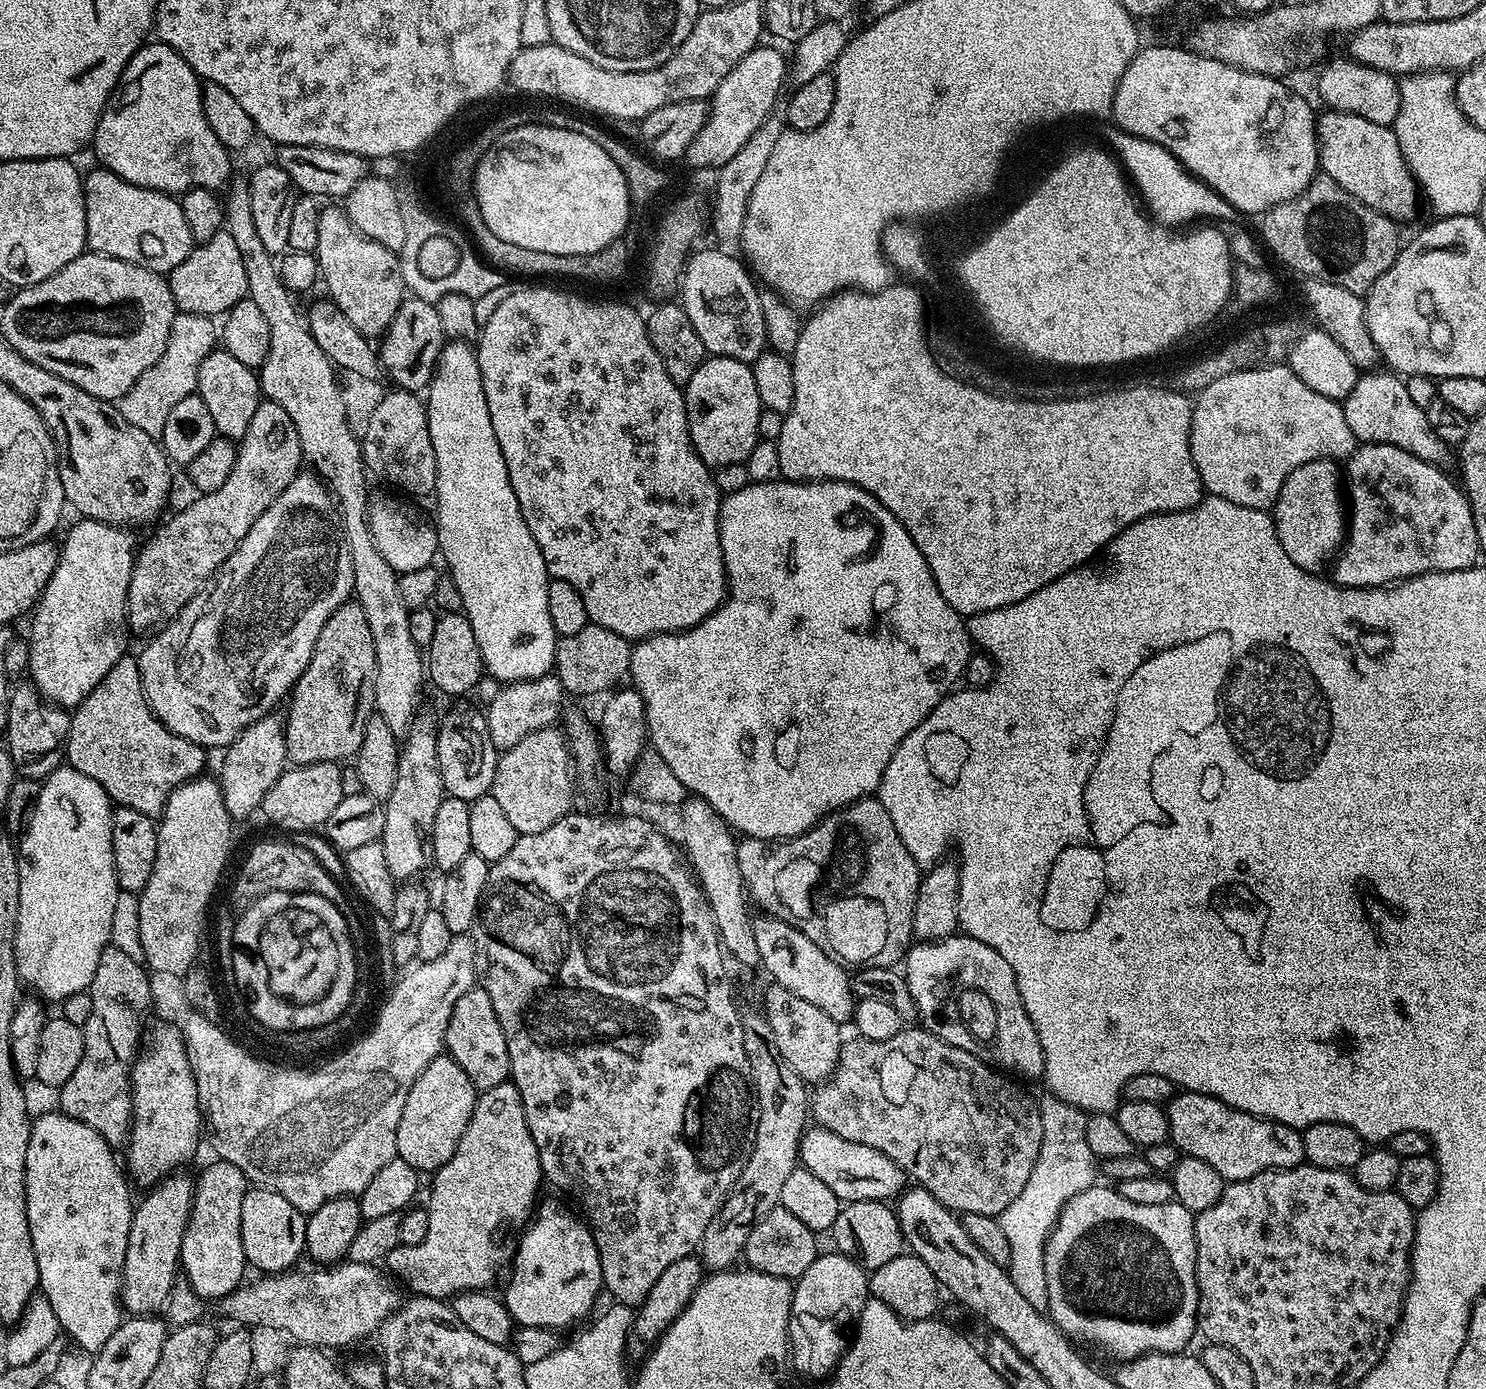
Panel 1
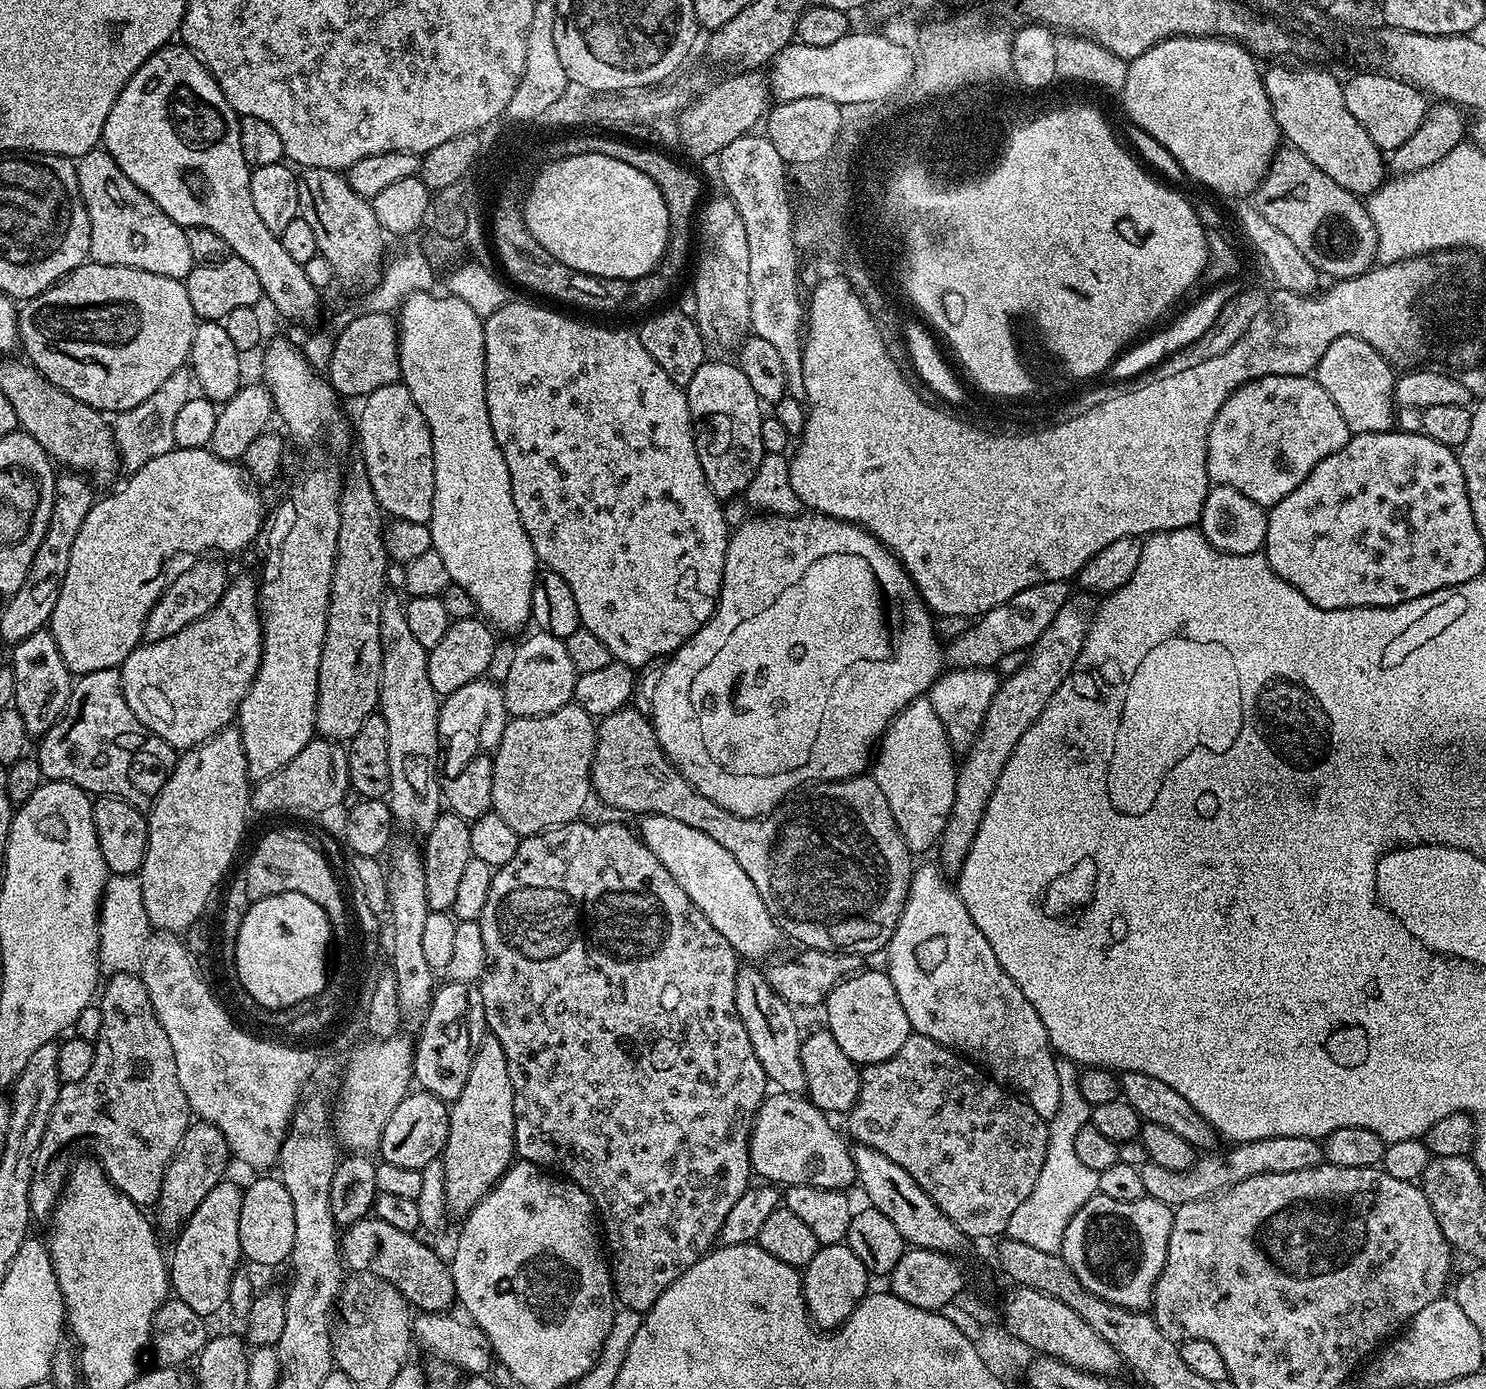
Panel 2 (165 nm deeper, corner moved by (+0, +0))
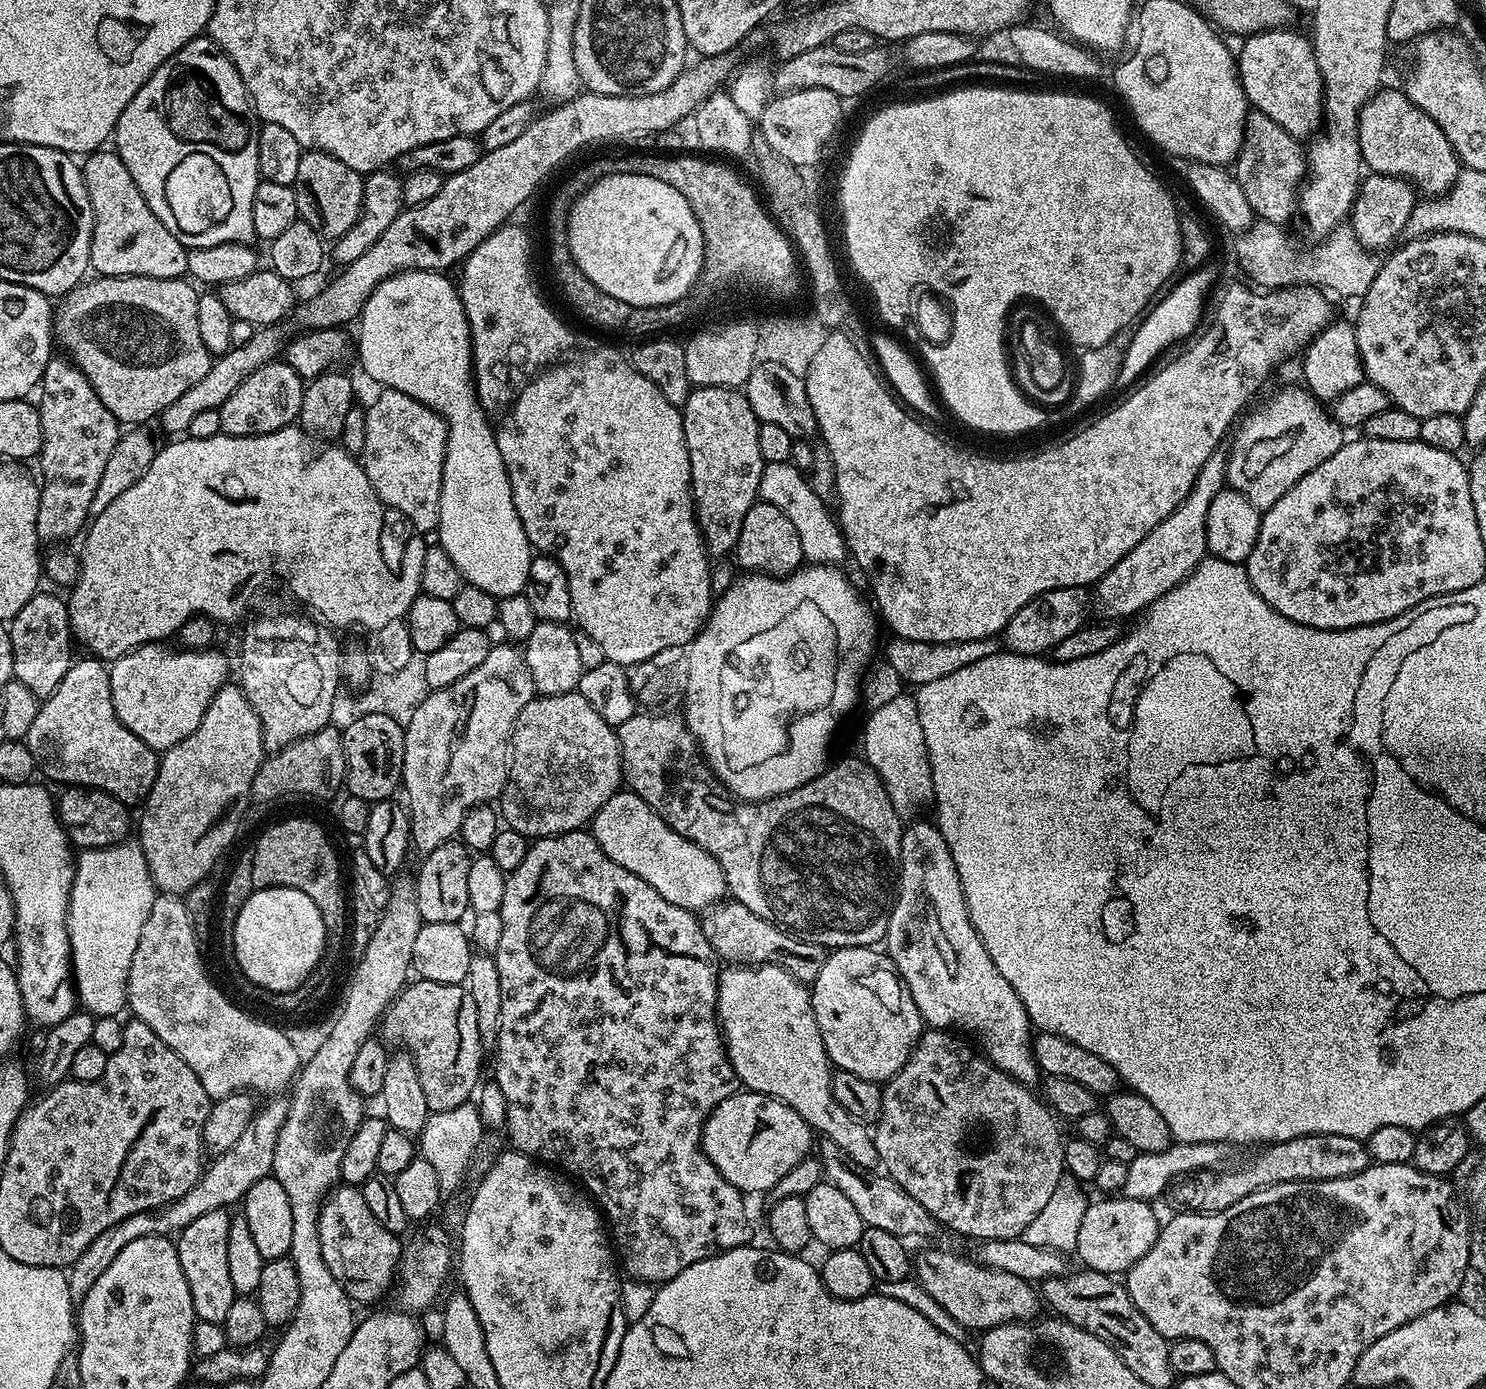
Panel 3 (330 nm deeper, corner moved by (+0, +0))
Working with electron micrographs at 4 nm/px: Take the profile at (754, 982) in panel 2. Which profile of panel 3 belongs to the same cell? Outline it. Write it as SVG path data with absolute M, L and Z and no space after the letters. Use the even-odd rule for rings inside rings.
M820 1136L817 1139L816 1154L824 1168L825 1179L838 1186L842 1194L850 1199L867 1227L886 1230L887 1233L894 1233L902 1238L909 1238L908 1236L912 1234L932 1236L940 1230L940 1225L933 1215L894 1183L890 1176L858 1166L830 1138Z

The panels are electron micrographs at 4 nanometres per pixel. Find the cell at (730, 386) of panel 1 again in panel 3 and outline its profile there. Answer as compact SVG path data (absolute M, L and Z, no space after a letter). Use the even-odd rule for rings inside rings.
M693 387L682 411L686 450L690 454L692 502L696 509L696 521L700 524L700 533L704 535L704 545L708 547L709 557L724 556L727 552L729 555L738 542L746 512L760 495L760 479L765 466L762 450L758 450L758 430L761 423L757 420L747 396L743 391L734 388Z

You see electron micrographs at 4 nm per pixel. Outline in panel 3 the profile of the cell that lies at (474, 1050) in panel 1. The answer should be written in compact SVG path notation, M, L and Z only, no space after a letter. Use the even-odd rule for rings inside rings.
M413 979L385 1009L383 1026L385 1041L401 1040L409 1048L407 1051L416 1063L429 1113L453 1110L473 1099L472 1091L480 1080L480 1067L484 1064L486 1050L478 1034L474 998L470 998L463 984Z

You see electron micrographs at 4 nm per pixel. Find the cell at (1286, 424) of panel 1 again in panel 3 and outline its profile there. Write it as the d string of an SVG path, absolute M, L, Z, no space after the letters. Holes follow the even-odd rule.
M1307 387L1284 388L1272 396L1244 425L1241 423L1231 437L1232 449L1227 449L1227 487L1245 495L1259 510L1267 510L1294 486L1314 466L1322 466L1330 454L1346 443L1345 429L1332 417L1331 411L1317 400Z

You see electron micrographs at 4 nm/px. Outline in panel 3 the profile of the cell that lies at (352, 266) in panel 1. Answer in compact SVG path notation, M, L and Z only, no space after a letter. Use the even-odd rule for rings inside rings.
M305 151L302 162L298 162L298 174L294 185L298 198L298 217L305 220L325 241L335 242L339 236L346 234L362 206L364 193L364 176L350 170L346 162L338 162L325 152Z

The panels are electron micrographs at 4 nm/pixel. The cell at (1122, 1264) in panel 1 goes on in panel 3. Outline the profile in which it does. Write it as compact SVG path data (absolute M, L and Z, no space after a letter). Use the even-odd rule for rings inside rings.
M1096 1198L1089 1203L1086 1214L1082 1214L1082 1227L1078 1229L1078 1242L1074 1249L1075 1255L1080 1255L1080 1260L1085 1269L1094 1272L1107 1272L1109 1274L1124 1274L1129 1268L1142 1258L1154 1246L1156 1235L1160 1233L1162 1224L1156 1221L1156 1212L1153 1205L1147 1200L1129 1200L1127 1198Z

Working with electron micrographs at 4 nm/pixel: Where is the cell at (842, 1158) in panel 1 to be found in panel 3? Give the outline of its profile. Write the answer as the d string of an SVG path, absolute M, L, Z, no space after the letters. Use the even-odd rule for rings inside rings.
M738 1090L708 1115L700 1145L730 1186L745 1194L768 1194L813 1151L814 1133L793 1108L773 1096Z

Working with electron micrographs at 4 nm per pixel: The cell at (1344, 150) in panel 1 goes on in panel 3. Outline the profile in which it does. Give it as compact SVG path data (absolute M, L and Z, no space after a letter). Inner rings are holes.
M1291 27L1255 32L1238 48L1238 75L1249 105L1266 114L1286 134L1304 142L1321 131L1324 118L1324 79L1318 70L1312 41Z

